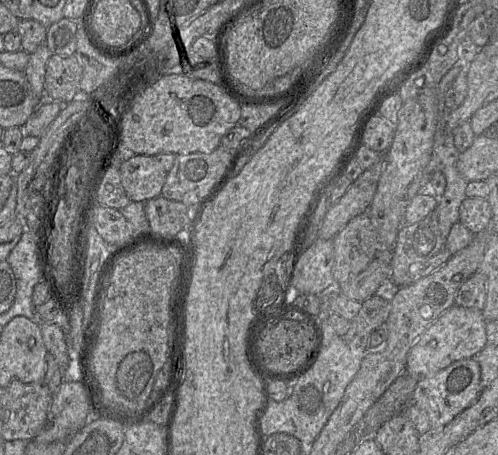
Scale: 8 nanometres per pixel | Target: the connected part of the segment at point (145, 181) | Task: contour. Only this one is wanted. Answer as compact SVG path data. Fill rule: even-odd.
M134 155L120 167L121 183L131 201L147 202L160 196L166 175L152 156Z

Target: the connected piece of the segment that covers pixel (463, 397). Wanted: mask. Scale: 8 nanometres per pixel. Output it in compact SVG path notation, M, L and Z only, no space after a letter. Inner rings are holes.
M469 358L455 361L431 377L420 378L412 396L412 404L427 412L431 430L446 425L479 398L482 392L480 374L478 361Z

